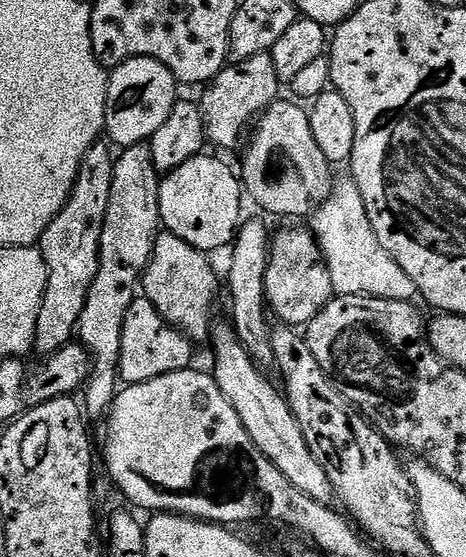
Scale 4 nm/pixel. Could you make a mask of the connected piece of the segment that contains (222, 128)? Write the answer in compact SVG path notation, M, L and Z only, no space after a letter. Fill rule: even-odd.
M271 53L250 55L250 59L232 61L203 90L204 98L198 101L204 120L204 135L220 149L232 149L240 141L240 136L249 132L250 126L260 114L281 96L282 83L278 71L274 71Z

